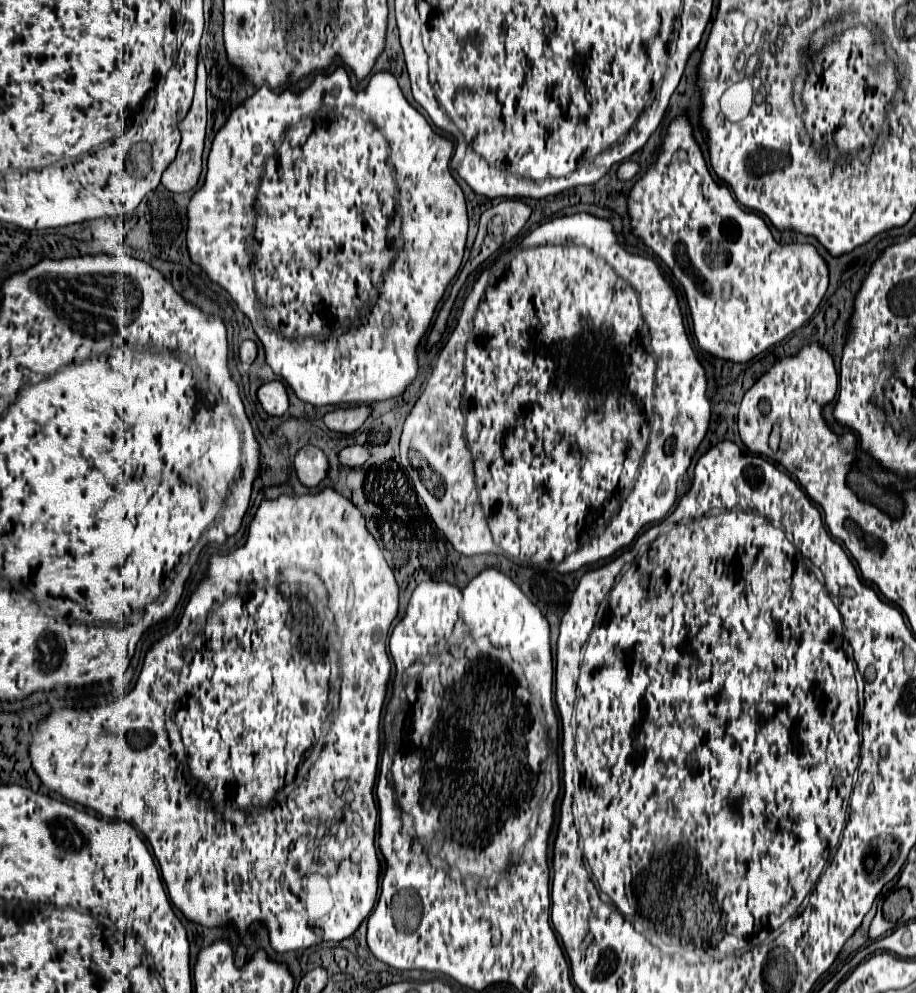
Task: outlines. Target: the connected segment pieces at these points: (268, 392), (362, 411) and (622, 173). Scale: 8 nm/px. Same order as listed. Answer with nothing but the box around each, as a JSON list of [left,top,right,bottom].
[[256,380,288,416],[324,406,370,434],[616,162,638,182]]

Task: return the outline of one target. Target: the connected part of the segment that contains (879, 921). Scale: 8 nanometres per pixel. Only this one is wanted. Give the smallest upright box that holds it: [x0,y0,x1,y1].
[870,912,894,940]

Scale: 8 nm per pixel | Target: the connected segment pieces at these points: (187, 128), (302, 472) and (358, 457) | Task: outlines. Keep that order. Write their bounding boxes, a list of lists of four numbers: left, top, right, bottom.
[[162,56,208,192],[294,446,328,488],[338,446,368,466]]

